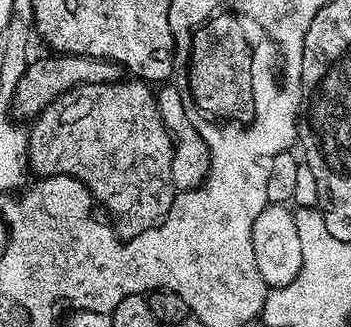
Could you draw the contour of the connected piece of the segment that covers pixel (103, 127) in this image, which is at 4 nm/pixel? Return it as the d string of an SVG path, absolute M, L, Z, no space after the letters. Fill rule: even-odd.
M120 79L78 85L62 93L34 118L27 138L27 164L40 178L65 175L77 179L91 192L92 198L107 208L106 216L113 222L120 238L135 237L162 221L176 195L173 183L175 143L167 128L152 86L142 79Z

